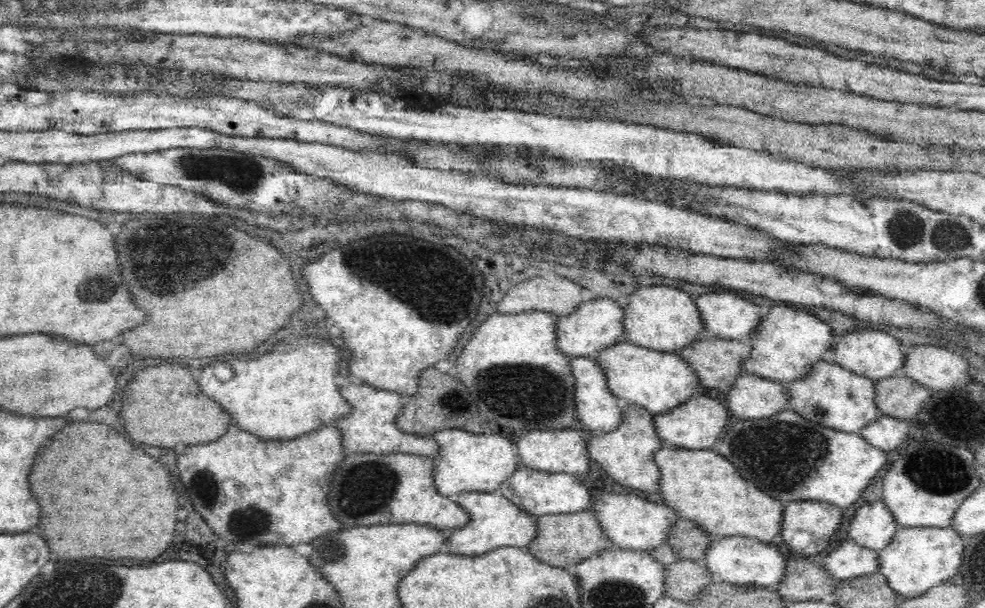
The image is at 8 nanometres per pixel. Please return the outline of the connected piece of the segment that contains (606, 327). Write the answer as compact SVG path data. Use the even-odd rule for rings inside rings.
M593 299L584 301L571 314L562 316L556 321L554 332L556 345L559 352L562 352L566 359L572 361L577 357L591 357L602 348L622 341L624 337L623 329L623 305L608 299Z

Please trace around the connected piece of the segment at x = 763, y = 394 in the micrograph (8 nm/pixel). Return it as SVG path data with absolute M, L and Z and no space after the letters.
M745 371L734 378L734 384L724 393L724 405L732 416L742 420L774 416L787 408L783 384Z

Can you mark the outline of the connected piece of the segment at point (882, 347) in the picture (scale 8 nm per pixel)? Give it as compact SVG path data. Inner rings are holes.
M855 330L844 336L836 337L831 344L827 358L855 375L876 381L899 374L904 356L906 356L906 349L894 336L879 330L878 332L876 330Z

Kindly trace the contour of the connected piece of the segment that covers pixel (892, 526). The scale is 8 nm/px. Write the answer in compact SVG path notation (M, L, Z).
M878 500L856 510L847 536L856 544L878 551L892 540L897 527L884 500Z

